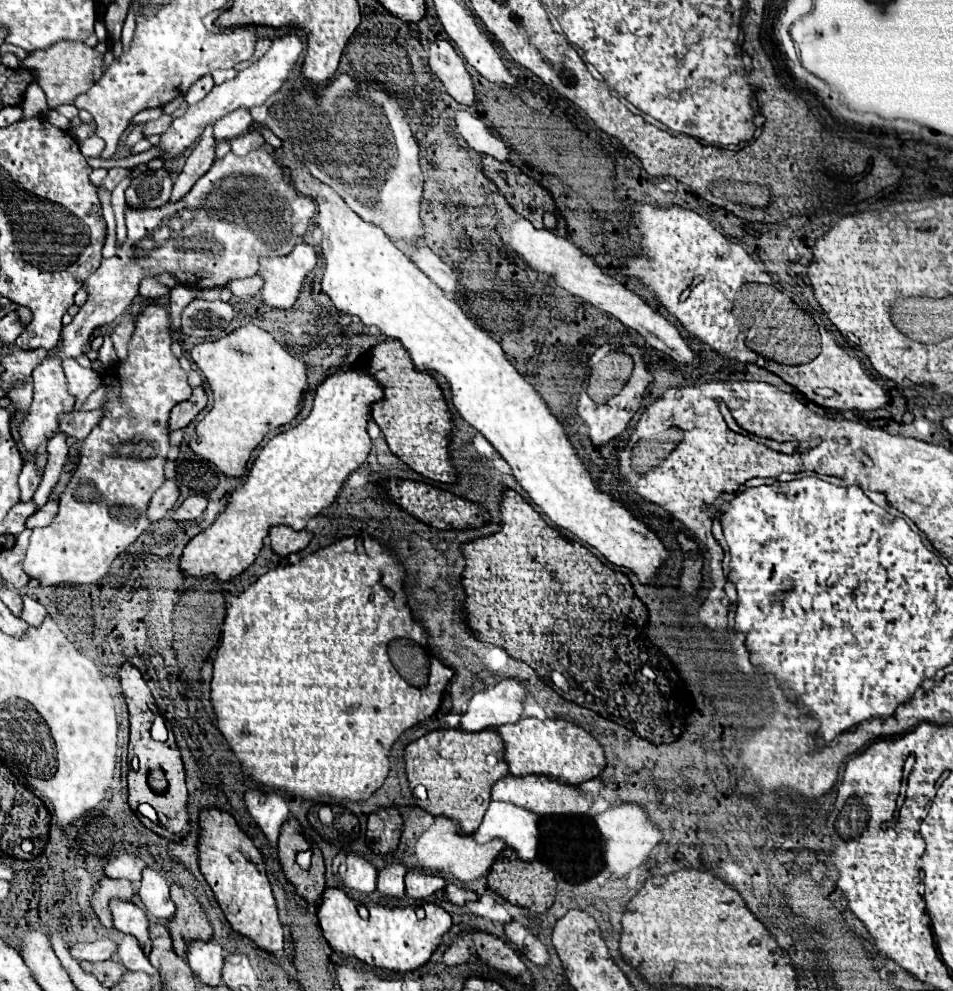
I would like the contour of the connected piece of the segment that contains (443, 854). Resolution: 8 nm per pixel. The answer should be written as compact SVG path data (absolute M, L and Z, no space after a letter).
M438 816L434 824L418 838L416 860L424 872L452 876L458 882L472 882L490 870L494 858L500 854L502 848L504 848L502 840L492 840L488 844L476 844L470 836L462 836L448 818Z

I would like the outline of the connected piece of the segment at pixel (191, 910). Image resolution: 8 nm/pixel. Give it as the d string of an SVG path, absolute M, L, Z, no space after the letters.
M170 886L172 900L176 904L176 914L170 920L170 936L174 942L174 952L178 956L184 956L188 950L188 944L194 940L208 942L212 938L212 926L208 924L208 918L204 910L200 908L194 894L180 886Z

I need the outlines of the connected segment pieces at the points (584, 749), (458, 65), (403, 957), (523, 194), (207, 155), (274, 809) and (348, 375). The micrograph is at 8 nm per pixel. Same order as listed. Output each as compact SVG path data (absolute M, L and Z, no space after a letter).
M522 718L516 724L504 724L498 728L500 738L504 740L504 760L510 774L514 776L550 776L564 784L582 784L590 778L596 778L606 766L604 752L600 744L580 726L566 720L536 720Z
M434 40L430 44L428 66L432 74L444 84L446 92L458 102L466 106L474 106L474 86L470 74L464 66L464 60L450 46L448 40Z
M326 888L318 906L318 920L330 948L340 956L354 956L358 962L390 970L390 972L412 972L422 968L430 956L442 944L444 934L452 926L452 918L446 910L434 904L424 904L426 918L418 920L414 908L392 908L392 906L370 906L370 916L364 920L358 916L358 904L350 900L342 890Z
M482 156L482 166L484 176L496 184L498 192L508 200L508 204L520 216L530 220L534 228L544 228L544 214L556 212L552 196L512 162L500 162L492 156Z
M208 126L204 130L200 142L192 150L192 154L188 156L182 172L178 174L178 178L174 182L174 190L172 190L170 202L182 200L192 190L196 180L210 170L210 166L214 162L214 150L216 150L216 142L212 140L212 126Z
M260 790L246 792L244 800L254 822L262 828L270 844L276 846L280 828L288 820L288 814L290 814L286 800L276 792L260 792Z
M348 370L328 376L316 390L314 406L308 418L304 418L298 426L280 432L268 440L268 444L260 450L258 458L248 470L244 486L232 492L226 510L214 520L212 526L196 534L186 544L180 568L190 576L212 574L218 580L232 580L256 560L262 548L262 540L268 536L270 526L286 524L294 530L302 530L308 524L308 520L312 520L320 510L328 508L336 500L342 482L366 460L370 452L370 436L366 432L366 422L370 420L370 406L378 402L382 396L384 392L380 384L368 374Z

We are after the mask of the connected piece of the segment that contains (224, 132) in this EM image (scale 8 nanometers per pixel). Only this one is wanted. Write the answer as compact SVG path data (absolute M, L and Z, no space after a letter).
M236 110L236 112L230 112L228 116L220 118L216 124L214 124L214 140L216 142L222 142L222 140L232 140L240 134L244 134L252 124L252 118L250 118L250 112L248 110Z

